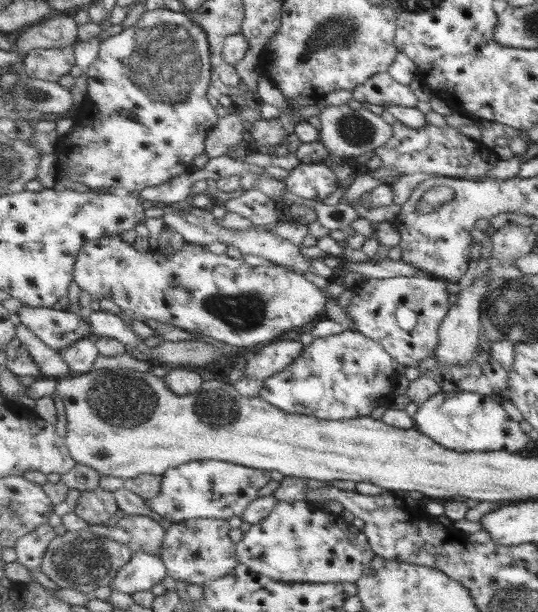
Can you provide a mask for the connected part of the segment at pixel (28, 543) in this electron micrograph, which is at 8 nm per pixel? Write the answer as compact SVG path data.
M43 524L35 532L19 539L16 546L17 561L31 572L38 572L43 567L49 546L57 537L55 527Z

